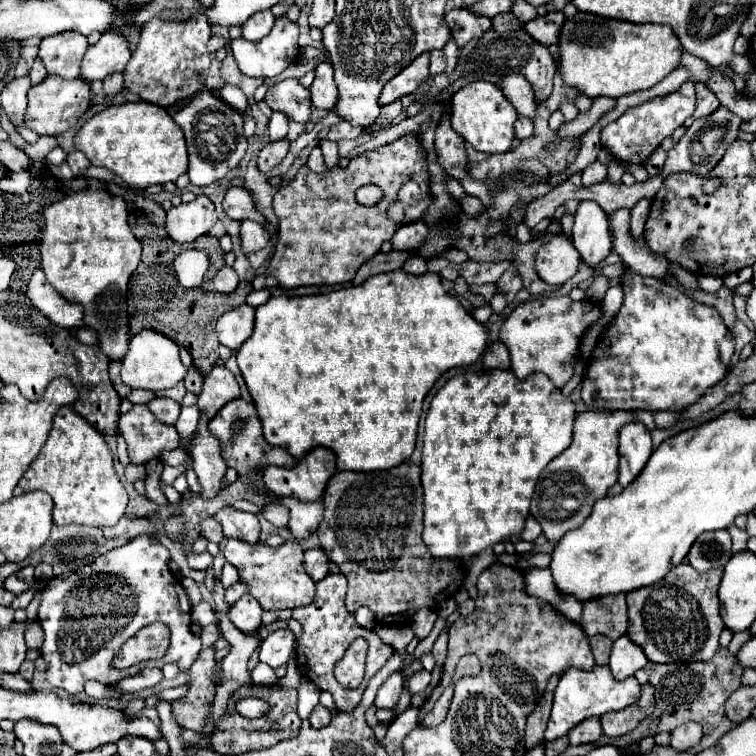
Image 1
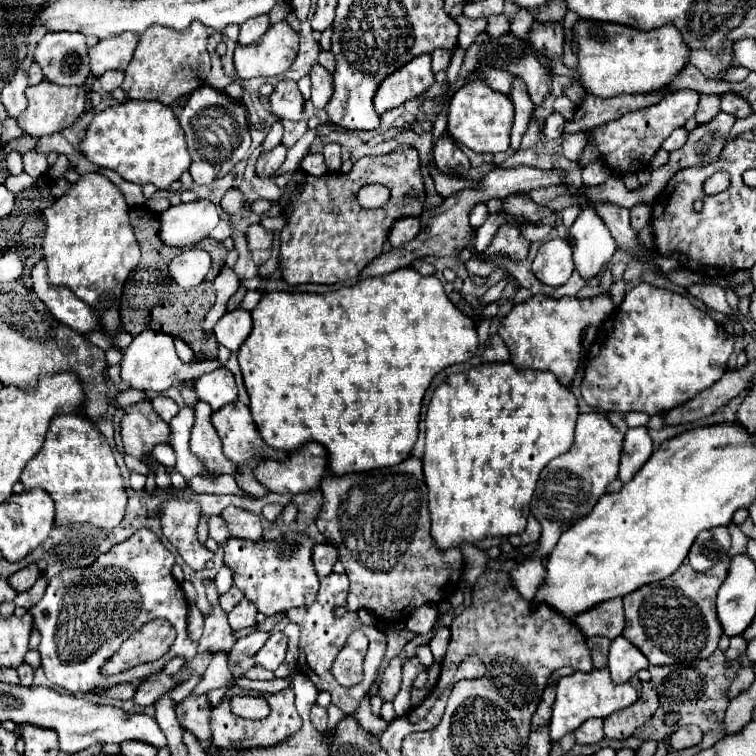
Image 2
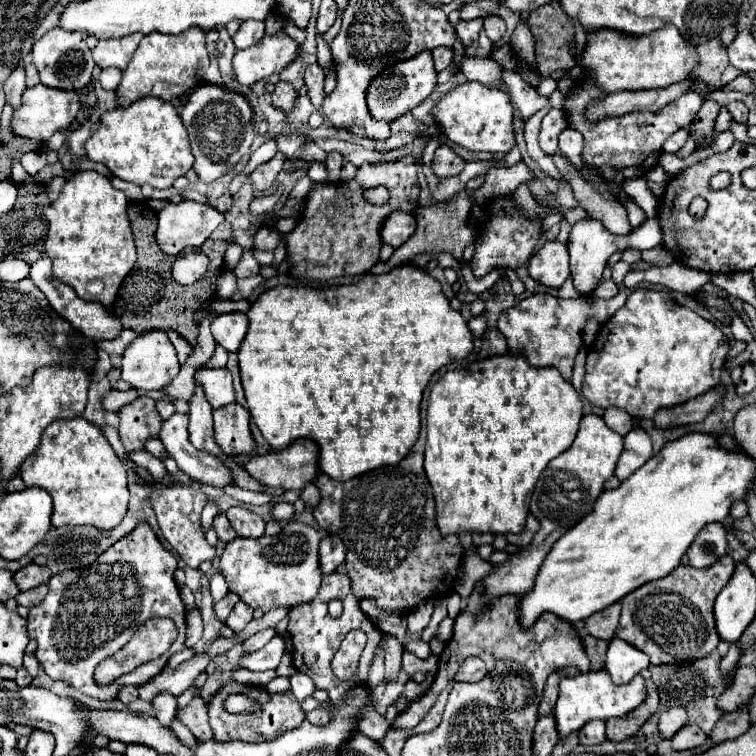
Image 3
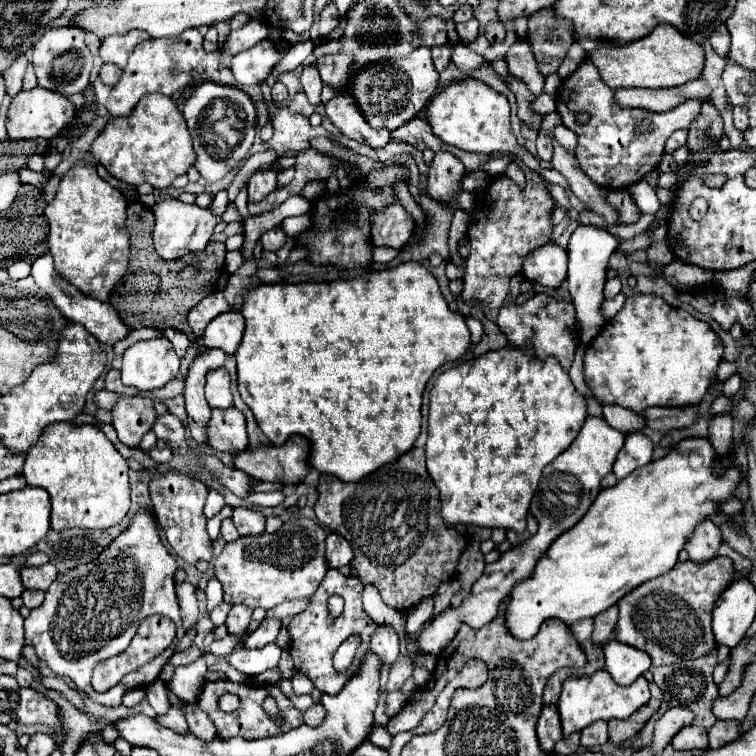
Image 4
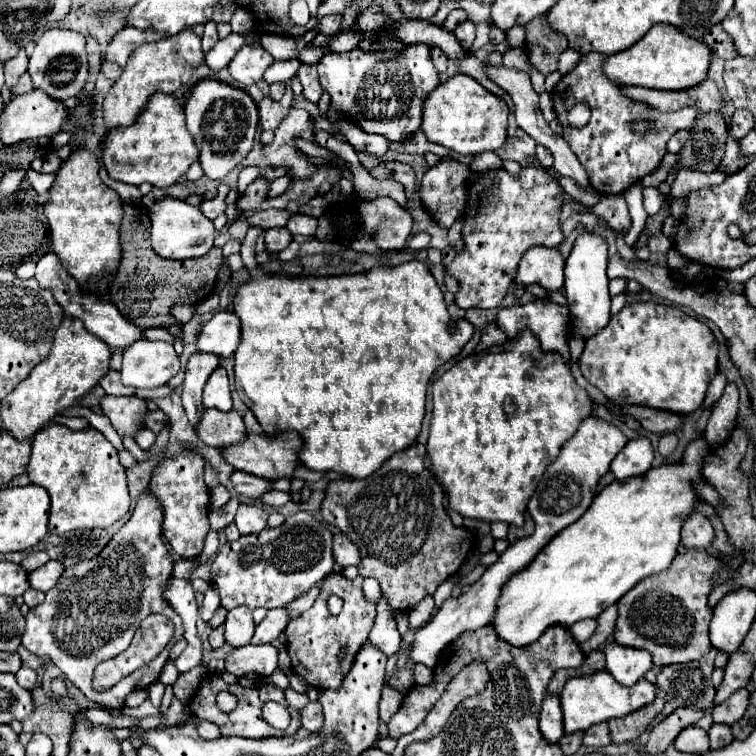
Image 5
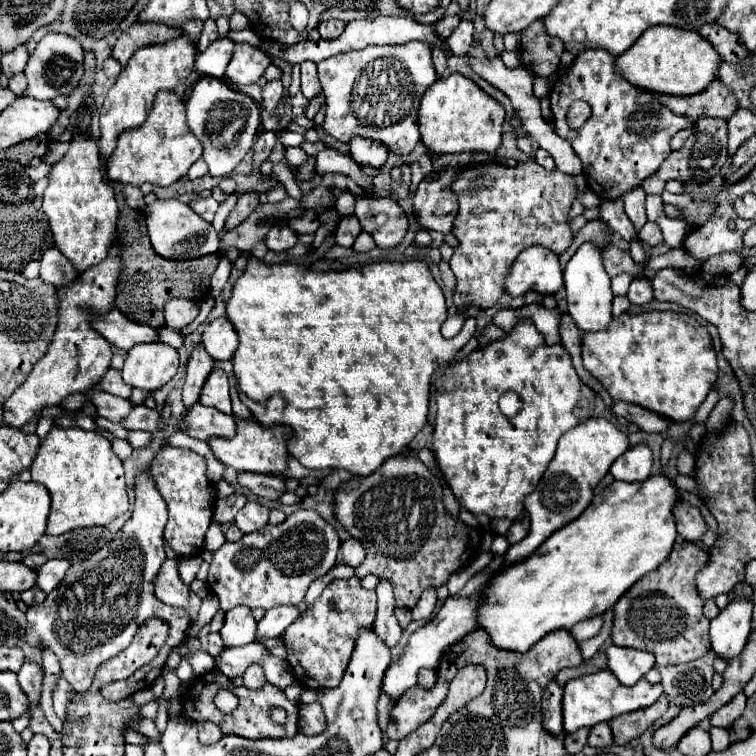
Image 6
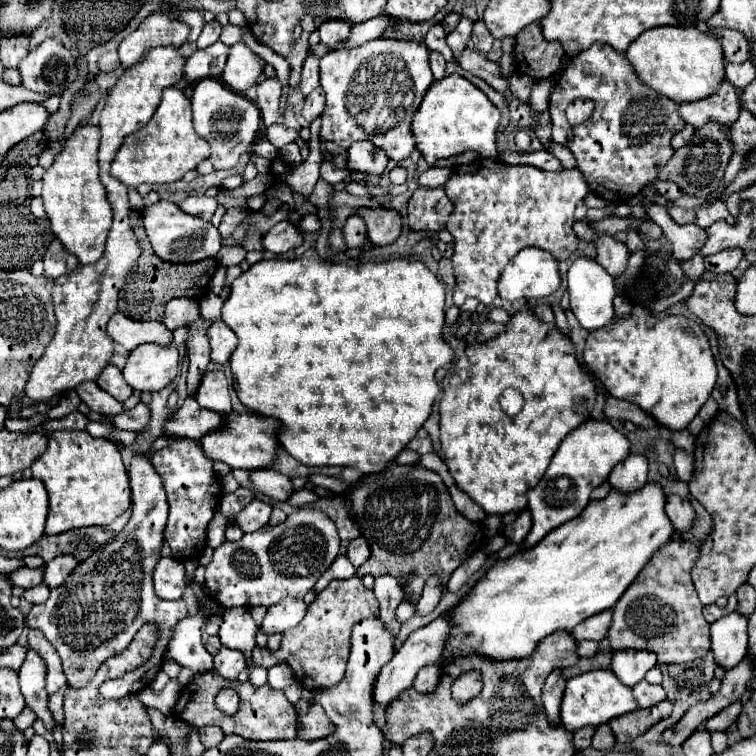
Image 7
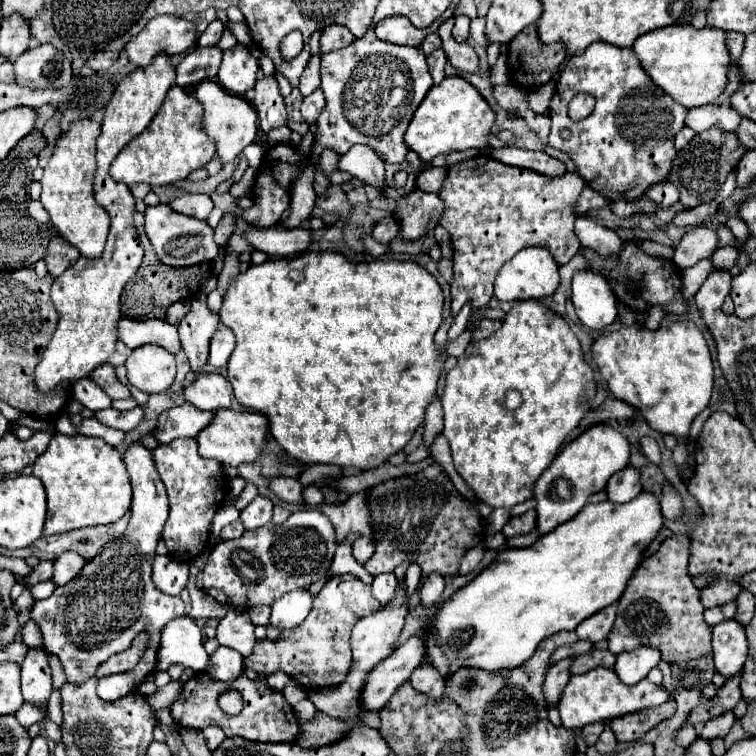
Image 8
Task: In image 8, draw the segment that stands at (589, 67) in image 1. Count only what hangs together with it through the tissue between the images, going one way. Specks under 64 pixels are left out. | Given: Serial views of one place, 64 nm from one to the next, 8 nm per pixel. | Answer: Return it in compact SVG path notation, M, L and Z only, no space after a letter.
M676 24L640 36L632 48L650 78L686 108L714 104L728 84L732 58L726 46L726 32L722 30L710 26L696 30L690 24Z

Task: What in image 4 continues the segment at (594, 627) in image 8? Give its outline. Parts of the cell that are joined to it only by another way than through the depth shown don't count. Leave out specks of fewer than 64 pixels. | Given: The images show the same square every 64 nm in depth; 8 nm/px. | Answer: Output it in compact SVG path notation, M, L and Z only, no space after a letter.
M588 618L588 620L580 620L580 622L572 624L570 630L572 630L572 634L576 636L576 640L578 640L580 644L586 642L586 640L590 638L590 634L592 634L592 618Z

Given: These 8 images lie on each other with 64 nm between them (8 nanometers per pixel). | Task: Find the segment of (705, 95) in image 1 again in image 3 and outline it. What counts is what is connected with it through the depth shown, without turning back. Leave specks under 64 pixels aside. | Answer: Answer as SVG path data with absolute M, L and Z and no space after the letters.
M706 98L700 112L694 118L694 126L692 126L694 142L702 144L702 142L706 142L706 140L710 140L714 136L714 124L716 124L718 112L720 112L720 104Z

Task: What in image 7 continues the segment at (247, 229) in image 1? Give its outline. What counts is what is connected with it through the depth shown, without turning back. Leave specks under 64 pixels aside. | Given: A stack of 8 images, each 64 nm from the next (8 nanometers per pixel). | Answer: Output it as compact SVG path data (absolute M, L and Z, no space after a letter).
M280 222L272 226L264 236L262 236L262 246L268 252L274 254L286 254L302 244L302 230L296 228L290 222Z

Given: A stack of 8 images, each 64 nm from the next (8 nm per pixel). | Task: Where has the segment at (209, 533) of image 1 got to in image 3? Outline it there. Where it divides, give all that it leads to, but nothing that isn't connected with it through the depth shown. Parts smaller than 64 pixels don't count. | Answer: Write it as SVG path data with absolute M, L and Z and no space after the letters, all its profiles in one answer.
M218 514L216 520L214 520L214 526L216 526L216 534L222 542L232 542L236 538L236 532L232 530L226 514Z

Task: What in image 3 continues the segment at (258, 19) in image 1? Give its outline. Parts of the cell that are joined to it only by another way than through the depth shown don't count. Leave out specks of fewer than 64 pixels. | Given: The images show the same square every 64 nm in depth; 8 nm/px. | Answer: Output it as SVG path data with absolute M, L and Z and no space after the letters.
M258 20L242 22L240 30L232 36L236 50L250 48L250 46L254 46L256 42L260 42L262 38L264 38L264 22L258 22Z

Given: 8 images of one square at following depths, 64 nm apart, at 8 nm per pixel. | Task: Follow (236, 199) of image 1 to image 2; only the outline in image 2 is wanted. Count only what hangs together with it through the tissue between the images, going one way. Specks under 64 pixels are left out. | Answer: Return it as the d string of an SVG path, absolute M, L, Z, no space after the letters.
M228 190L226 194L224 194L224 198L222 198L222 204L220 206L224 206L224 212L228 212L228 214L234 214L236 210L238 210L238 190Z

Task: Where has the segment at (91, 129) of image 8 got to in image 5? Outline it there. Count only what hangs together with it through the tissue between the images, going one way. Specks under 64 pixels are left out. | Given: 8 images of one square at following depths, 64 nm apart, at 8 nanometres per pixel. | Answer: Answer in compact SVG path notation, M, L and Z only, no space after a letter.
M74 150L68 156L68 160L58 168L56 180L50 188L50 198L44 204L44 214L48 216L50 234L52 234L52 250L58 254L60 262L64 264L68 274L76 278L78 284L86 284L92 276L100 278L100 274L114 276L122 258L122 248L118 240L118 226L122 220L122 198L112 188L102 184L98 170L100 170L100 164L94 152Z

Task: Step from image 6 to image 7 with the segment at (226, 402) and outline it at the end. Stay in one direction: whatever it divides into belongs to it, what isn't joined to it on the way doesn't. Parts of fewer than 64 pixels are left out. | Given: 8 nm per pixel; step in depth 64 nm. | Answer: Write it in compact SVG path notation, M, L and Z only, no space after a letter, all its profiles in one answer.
M222 370L216 372L204 372L204 378L200 380L200 386L194 394L194 400L208 410L230 414L230 394L228 394L228 382Z

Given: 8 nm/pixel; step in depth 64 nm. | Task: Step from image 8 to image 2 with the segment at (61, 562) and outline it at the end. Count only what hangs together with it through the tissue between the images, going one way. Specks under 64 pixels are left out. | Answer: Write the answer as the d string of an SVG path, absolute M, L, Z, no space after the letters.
M30 564L30 566L18 570L16 574L12 574L12 576L8 578L8 582L10 582L10 586L12 586L16 592L26 592L28 588L34 586L34 582L36 582L40 576L42 576L42 572L38 570L38 566L36 566L36 564Z

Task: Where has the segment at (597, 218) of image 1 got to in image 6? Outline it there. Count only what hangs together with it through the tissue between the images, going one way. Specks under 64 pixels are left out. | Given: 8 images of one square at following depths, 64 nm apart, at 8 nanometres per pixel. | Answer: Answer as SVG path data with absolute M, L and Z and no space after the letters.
M586 242L580 246L580 250L572 256L572 260L566 264L564 270L564 288L566 288L566 300L568 300L568 314L576 322L576 326L584 332L596 332L604 330L612 320L612 288L610 288L610 276L604 270L600 250L594 248L594 244Z

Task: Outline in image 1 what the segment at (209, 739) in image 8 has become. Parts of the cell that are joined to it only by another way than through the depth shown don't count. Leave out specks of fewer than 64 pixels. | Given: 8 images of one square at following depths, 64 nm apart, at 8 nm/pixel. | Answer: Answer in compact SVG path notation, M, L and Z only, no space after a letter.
M206 648L198 654L196 662L190 668L190 692L172 702L172 712L176 722L192 730L196 734L202 734L206 728L206 718L212 710L212 698L214 698L214 684L210 676L214 674L214 648Z

